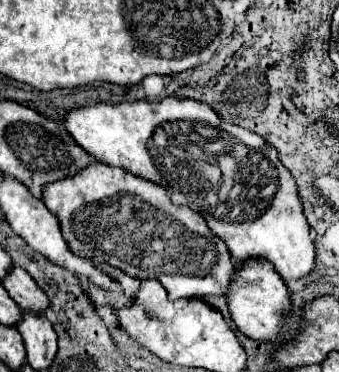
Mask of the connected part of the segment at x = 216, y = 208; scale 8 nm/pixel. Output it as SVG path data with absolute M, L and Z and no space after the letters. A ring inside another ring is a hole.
M165 98L161 102L137 100L133 104L117 106L97 104L71 112L65 118L65 128L83 150L103 164L119 166L133 176L151 180L167 190L173 204L183 204L197 210L207 220L211 232L227 244L235 264L241 264L251 256L267 258L273 262L275 270L285 282L297 280L313 270L315 246L291 172L277 158L277 150L259 134L233 124L225 124L223 130L221 118L209 104L187 98Z

